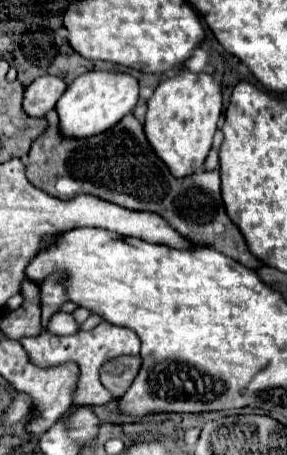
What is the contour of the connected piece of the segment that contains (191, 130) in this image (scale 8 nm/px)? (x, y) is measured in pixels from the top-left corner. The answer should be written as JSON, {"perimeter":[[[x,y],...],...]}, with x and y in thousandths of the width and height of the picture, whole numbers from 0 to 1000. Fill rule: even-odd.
{"perimeter":[[[627,152],[606,169],[585,169],[544,191],[537,209],[516,218],[502,292],[516,314],[530,314],[537,336],[557,345],[557,354],[571,354],[571,363],[585,363],[613,393],[697,376],[732,336],[767,248],[767,182],[746,178],[746,169],[725,160],[669,160],[655,152]]]}

